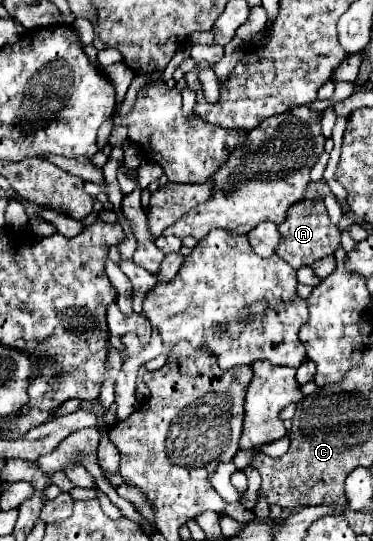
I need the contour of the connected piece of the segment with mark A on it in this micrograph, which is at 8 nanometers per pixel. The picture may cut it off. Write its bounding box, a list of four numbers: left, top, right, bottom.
[276,199,340,269]

